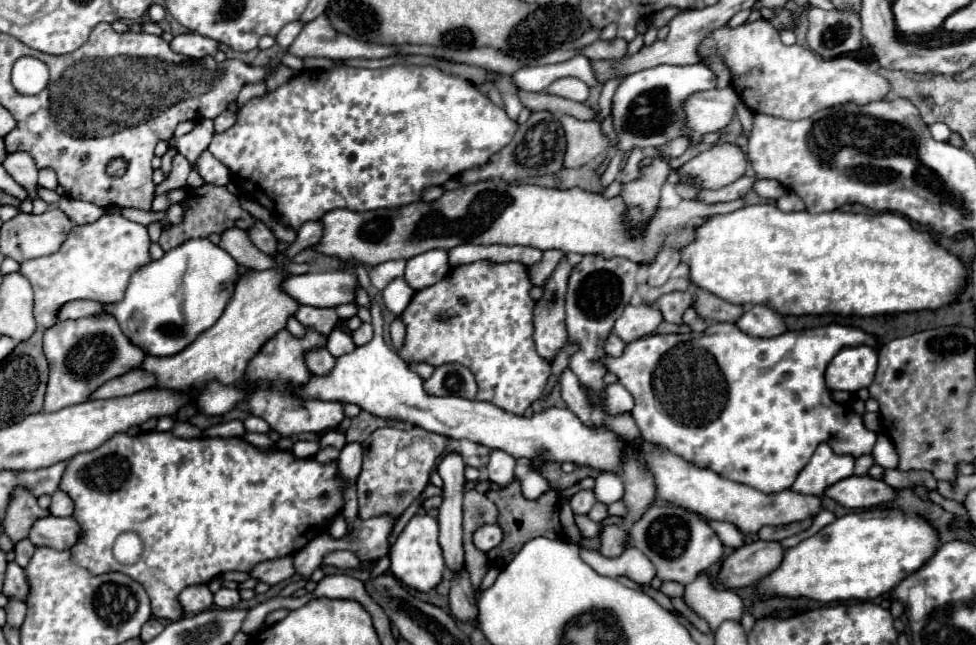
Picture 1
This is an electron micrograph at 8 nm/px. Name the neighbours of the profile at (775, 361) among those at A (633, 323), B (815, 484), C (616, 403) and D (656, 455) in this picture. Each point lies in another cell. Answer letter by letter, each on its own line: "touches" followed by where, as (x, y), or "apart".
A: touches (640, 338)
B: touches (812, 455)
C: touches (628, 392)
D: touches (712, 471)

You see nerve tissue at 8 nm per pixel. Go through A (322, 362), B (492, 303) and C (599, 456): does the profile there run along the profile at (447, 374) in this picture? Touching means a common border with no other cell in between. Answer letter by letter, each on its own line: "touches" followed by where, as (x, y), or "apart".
A: apart
B: touches (466, 368)
C: touches (446, 395)

